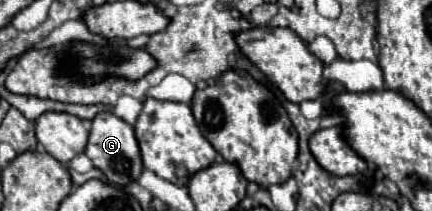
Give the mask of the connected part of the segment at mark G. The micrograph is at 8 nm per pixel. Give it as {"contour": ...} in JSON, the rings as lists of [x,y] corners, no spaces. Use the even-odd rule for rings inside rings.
{"contour":[[[104,111],[98,113],[92,119],[92,129],[90,129],[90,139],[84,151],[90,161],[94,163],[94,167],[98,167],[100,171],[104,171],[104,175],[108,177],[108,181],[112,185],[128,185],[132,181],[138,179],[140,171],[142,171],[142,159],[140,159],[140,149],[138,149],[138,141],[134,137],[134,127],[128,125],[126,121],[118,119],[114,113]]]}

